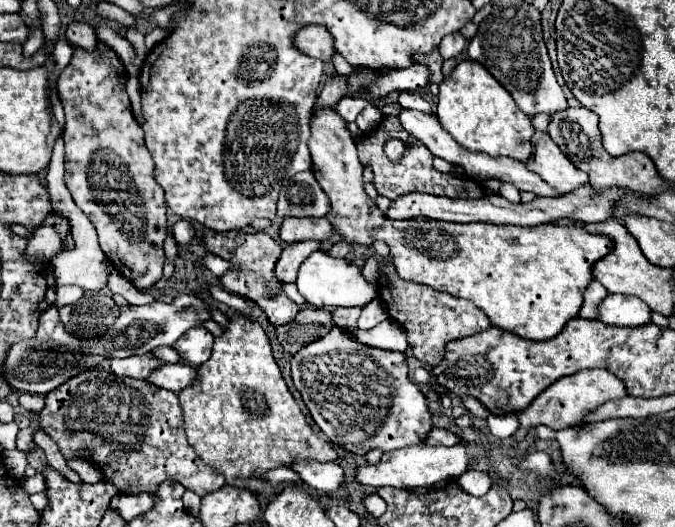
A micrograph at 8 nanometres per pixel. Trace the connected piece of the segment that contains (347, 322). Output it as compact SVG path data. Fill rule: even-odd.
M335 307L335 309L329 309L329 313L333 315L335 325L353 331L353 329L357 327L357 319L359 319L361 309L359 309L359 307L349 307L349 309L345 309L345 307Z

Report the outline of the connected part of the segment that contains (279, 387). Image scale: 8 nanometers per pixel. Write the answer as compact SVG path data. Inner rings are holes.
M233 313L221 337L215 337L209 361L197 367L197 379L177 393L183 409L183 427L189 445L195 453L211 467L215 467L229 485L245 487L253 493L273 495L279 487L261 479L261 475L273 467L283 467L295 459L315 459L315 461L337 461L335 449L319 439L311 431L305 415L289 393L281 371L273 359L269 339L257 321Z

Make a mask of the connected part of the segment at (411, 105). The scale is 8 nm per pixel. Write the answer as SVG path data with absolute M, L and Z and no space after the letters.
M403 91L403 93L399 93L399 101L397 103L401 103L405 109L419 109L419 111L431 111L431 105L429 105L429 101L425 101L419 93L409 93L409 91Z

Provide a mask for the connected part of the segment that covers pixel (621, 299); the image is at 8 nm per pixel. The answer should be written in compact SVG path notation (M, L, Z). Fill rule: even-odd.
M607 295L599 305L601 321L619 327L641 327L651 323L651 309L631 295Z

